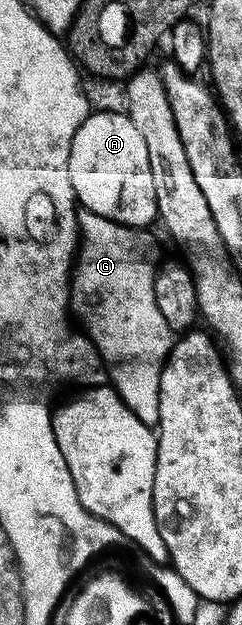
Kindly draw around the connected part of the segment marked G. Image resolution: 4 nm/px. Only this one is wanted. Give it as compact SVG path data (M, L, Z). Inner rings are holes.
M85 208L78 210L78 233L80 235L80 245L76 255L76 261L72 267L72 277L70 279L70 305L69 313L83 326L85 337L94 343L94 347L98 349L102 356L102 361L108 371L109 381L112 383L113 389L118 391L119 396L124 400L124 404L128 404L128 408L141 420L144 425L154 428L157 427L160 420L160 376L162 375L162 365L166 363L166 357L170 354L172 345L171 330L164 322L159 308L156 306L155 293L153 292L153 282L156 271L156 261L154 262L154 238L145 229L137 226L126 226L123 222L114 222L110 218L97 215Z

